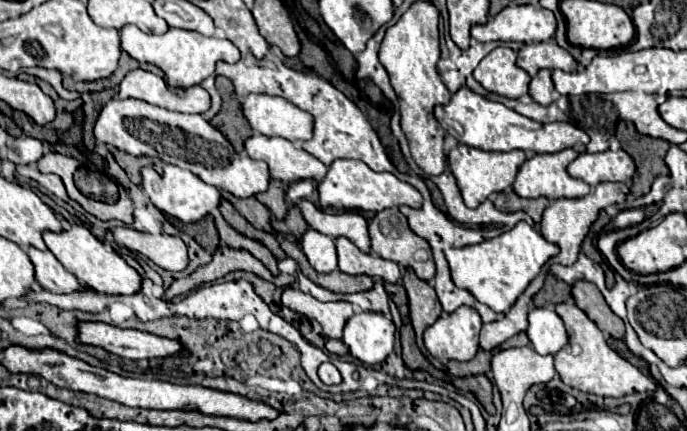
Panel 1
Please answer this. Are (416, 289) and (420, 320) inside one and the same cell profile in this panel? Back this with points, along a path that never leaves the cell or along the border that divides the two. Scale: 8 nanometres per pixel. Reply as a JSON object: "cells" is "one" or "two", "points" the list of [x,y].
{"cells":"one","points":[[416,304]]}

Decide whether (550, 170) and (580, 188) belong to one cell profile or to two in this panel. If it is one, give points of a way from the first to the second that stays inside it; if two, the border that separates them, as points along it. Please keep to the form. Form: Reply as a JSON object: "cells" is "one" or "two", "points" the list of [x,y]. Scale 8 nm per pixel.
{"cells":"one","points":[[563,177]]}

